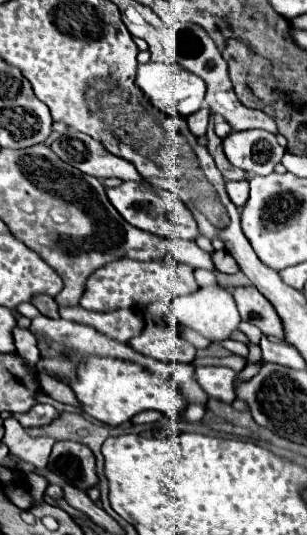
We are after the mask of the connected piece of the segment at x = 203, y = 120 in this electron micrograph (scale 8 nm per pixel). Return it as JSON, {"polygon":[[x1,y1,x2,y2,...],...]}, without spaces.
{"polygon":[[203,107,203,109,199,109,199,113,191,113,191,115,187,117,187,125,189,125,189,129,191,129,197,137,203,137,203,135,205,135,207,123,209,123,209,115,211,115,209,107]]}

